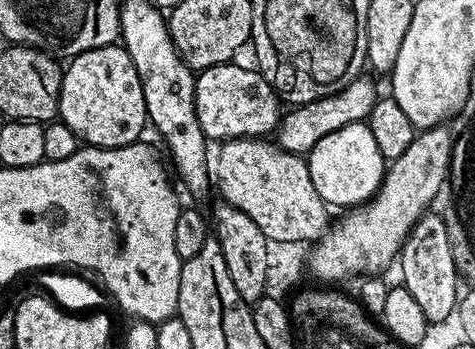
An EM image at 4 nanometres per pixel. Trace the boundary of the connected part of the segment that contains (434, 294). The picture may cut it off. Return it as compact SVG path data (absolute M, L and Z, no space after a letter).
M426 215L420 217L417 226L409 232L409 238L405 246L401 248L399 266L401 265L401 277L403 288L411 291L411 295L419 302L423 315L431 323L445 321L454 316L458 307L459 280L452 261L452 249L454 242L449 241L447 227L443 219L438 215Z

